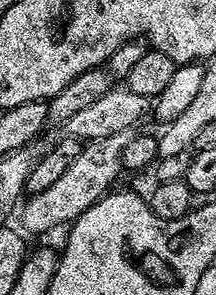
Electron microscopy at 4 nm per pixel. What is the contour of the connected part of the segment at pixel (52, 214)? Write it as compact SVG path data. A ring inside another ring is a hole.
M124 131L118 135L86 142L81 148L79 157L75 157L75 161L71 164L71 169L67 169L67 173L62 173L53 184L47 185L43 193L29 195L24 200L25 208L23 208L24 203L20 208L20 211L22 210L20 226L30 236L31 234L41 235L44 231L53 231L56 227L63 226L64 228L72 224L73 220L87 209L91 209L91 205L95 205L104 195L109 194L111 188L116 184L113 182L123 175L121 158L123 149L128 145L130 138L130 132Z

